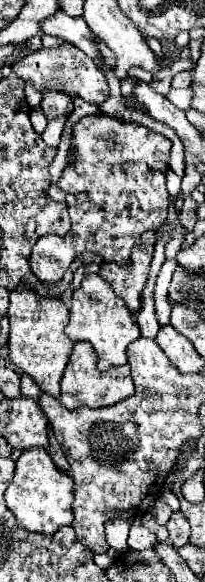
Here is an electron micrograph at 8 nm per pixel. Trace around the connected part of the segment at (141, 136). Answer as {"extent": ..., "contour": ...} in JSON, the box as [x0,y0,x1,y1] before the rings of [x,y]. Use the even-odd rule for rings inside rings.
{"extent":[30,115,172,283],"contour":[[[86,115],[72,127],[72,159],[66,163],[58,187],[66,193],[88,193],[88,203],[70,209],[72,229],[64,237],[44,235],[34,245],[30,267],[44,283],[56,283],[64,271],[84,251],[98,253],[104,263],[130,267],[130,253],[144,231],[154,231],[166,223],[168,191],[166,171],[172,141],[136,123],[124,123],[110,115]]]}

